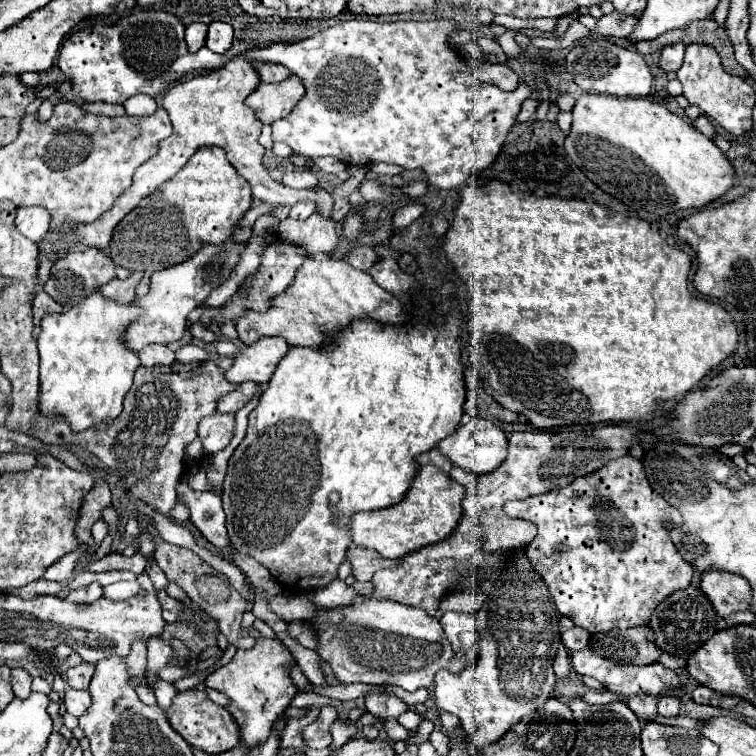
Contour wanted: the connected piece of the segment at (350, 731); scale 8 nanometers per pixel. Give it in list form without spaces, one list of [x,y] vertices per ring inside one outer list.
[[[336,717],[336,721],[330,727],[330,735],[332,735],[332,743],[328,745],[330,751],[340,749],[342,745],[346,745],[350,739],[354,739],[354,735],[358,733],[356,725],[348,723],[344,717]]]

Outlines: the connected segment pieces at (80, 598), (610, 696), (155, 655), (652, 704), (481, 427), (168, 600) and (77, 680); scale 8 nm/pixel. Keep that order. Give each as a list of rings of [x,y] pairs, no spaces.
[[[92,583],[84,589],[76,589],[76,591],[70,591],[70,595],[66,597],[70,603],[94,603],[102,597],[102,587],[98,583]]]
[[[589,691],[587,695],[583,697],[584,701],[589,705],[604,705],[612,701],[621,701],[626,703],[627,697],[618,696],[609,691],[604,691],[604,693],[598,691]]]
[[[152,639],[148,643],[148,685],[156,681],[156,671],[168,665],[168,643],[160,643],[160,639]]]
[[[630,697],[628,699],[628,707],[636,713],[636,717],[642,723],[650,723],[656,717],[656,699],[648,699],[648,697]]]
[[[474,417],[468,423],[460,425],[452,435],[448,435],[446,439],[440,441],[438,451],[442,455],[446,455],[448,459],[452,459],[454,465],[470,471],[472,475],[480,477],[486,473],[492,473],[508,455],[508,439],[504,435],[504,431],[490,419],[482,419],[482,417]]]
[[[160,591],[158,599],[162,603],[162,617],[166,619],[166,623],[178,623],[180,621],[180,613],[184,611],[184,605],[180,601],[172,599],[166,591]]]
[[[82,663],[74,669],[68,669],[66,673],[66,683],[72,687],[72,689],[86,689],[92,681],[92,675],[94,675],[94,665],[88,665],[88,663]]]

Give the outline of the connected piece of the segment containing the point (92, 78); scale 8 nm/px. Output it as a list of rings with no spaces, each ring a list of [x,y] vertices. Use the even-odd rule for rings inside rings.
[[[138,11],[120,19],[116,25],[94,25],[92,29],[78,31],[70,35],[68,41],[64,41],[58,51],[58,67],[70,79],[74,93],[80,95],[84,101],[106,101],[106,103],[124,103],[128,97],[138,93],[156,97],[186,73],[218,71],[228,61],[232,59],[208,51],[208,47],[190,53],[184,41],[184,25],[176,15],[164,11]]]

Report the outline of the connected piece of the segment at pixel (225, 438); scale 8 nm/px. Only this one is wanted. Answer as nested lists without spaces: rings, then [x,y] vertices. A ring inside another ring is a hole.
[[[220,413],[204,417],[198,423],[196,433],[198,433],[198,439],[202,441],[202,449],[208,455],[222,451],[222,447],[226,447],[230,443],[232,423],[234,423],[234,415],[220,415]]]

